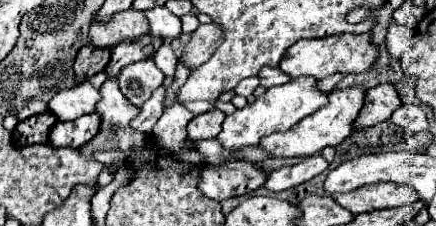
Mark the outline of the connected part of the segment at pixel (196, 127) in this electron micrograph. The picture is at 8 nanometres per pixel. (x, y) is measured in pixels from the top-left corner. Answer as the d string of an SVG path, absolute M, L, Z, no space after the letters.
M218 109L214 111L208 111L208 113L202 113L202 115L196 115L190 123L188 123L188 137L190 139L210 139L210 137L216 137L220 131L222 131L222 123L224 123L226 115Z

